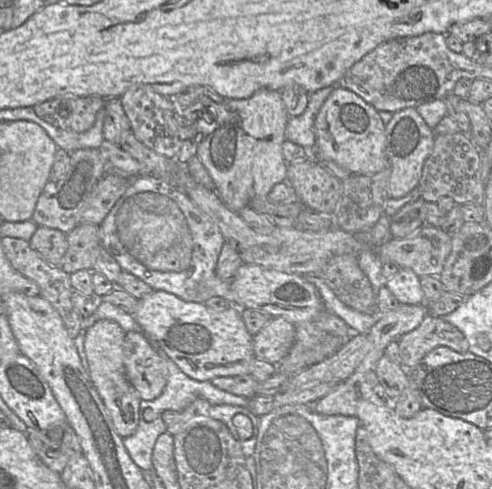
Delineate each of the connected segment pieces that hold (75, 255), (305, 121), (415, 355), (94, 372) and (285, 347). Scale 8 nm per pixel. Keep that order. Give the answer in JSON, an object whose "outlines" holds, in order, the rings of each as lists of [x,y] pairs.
{"outlines":[[[[79,223],[67,234],[67,251],[60,268],[72,274],[79,270],[91,270],[99,244],[99,226]]],[[[339,81],[331,86],[310,93],[309,102],[305,111],[298,116],[290,117],[286,126],[286,139],[303,147],[316,149],[315,118],[331,94],[339,87]]],[[[428,314],[417,328],[403,334],[398,339],[398,344],[401,366],[408,371],[440,346],[449,347],[459,353],[469,351],[468,340],[457,327],[431,314]]],[[[99,320],[91,327],[83,331],[84,353],[86,356],[86,368],[92,383],[99,393],[117,433],[126,438],[137,429],[141,417],[141,398],[136,389],[130,384],[125,375],[123,362],[124,330],[115,322]]],[[[281,317],[270,321],[253,336],[256,358],[278,365],[288,354],[296,336],[295,326]]]]}

